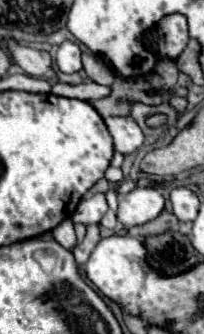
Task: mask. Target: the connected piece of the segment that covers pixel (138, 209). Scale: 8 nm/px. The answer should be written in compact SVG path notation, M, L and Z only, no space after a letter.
M136 187L128 195L120 197L118 221L124 227L134 227L156 219L164 209L164 197L154 187Z

